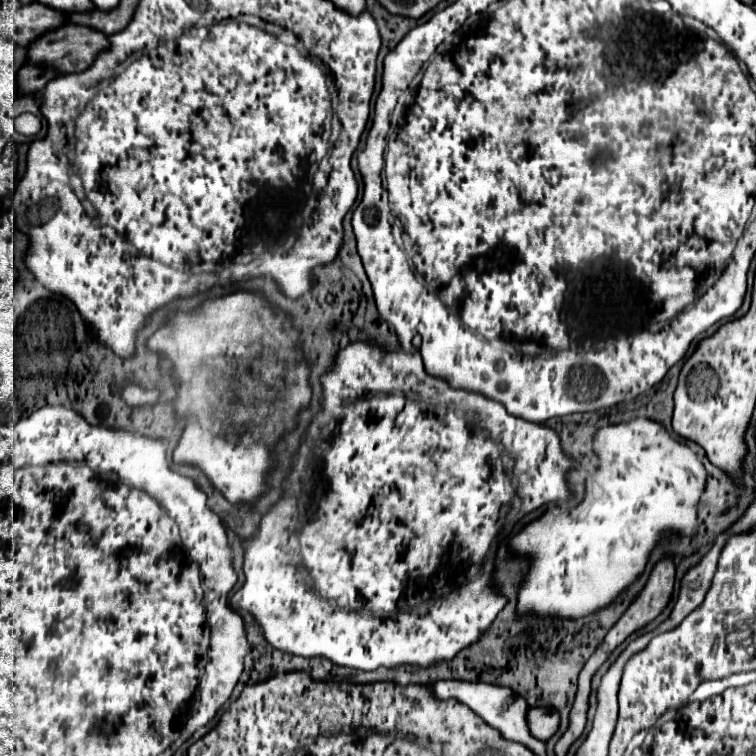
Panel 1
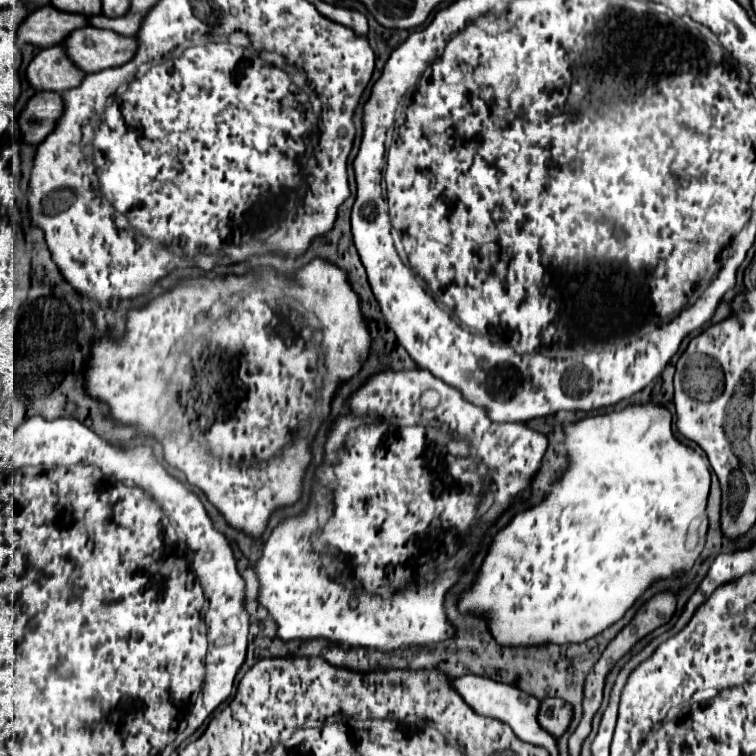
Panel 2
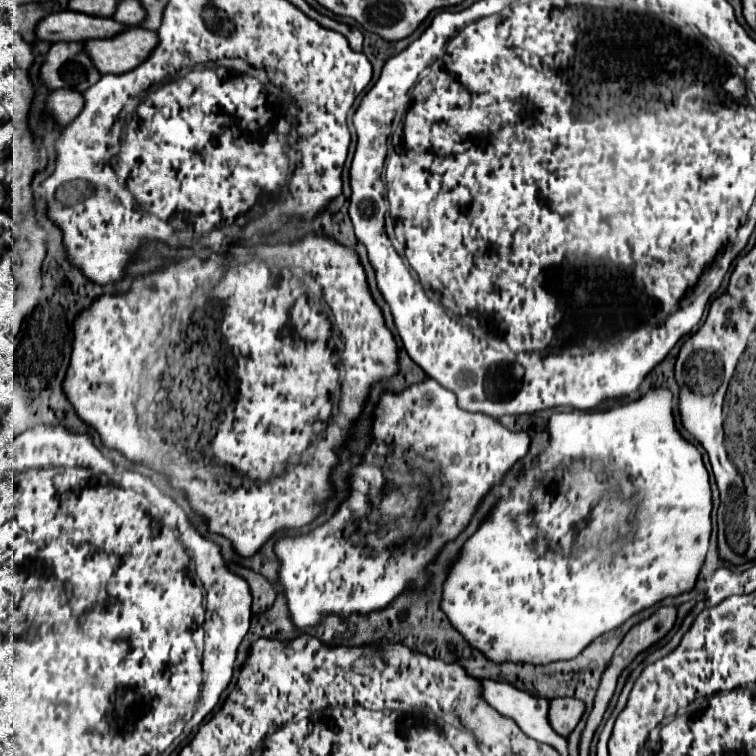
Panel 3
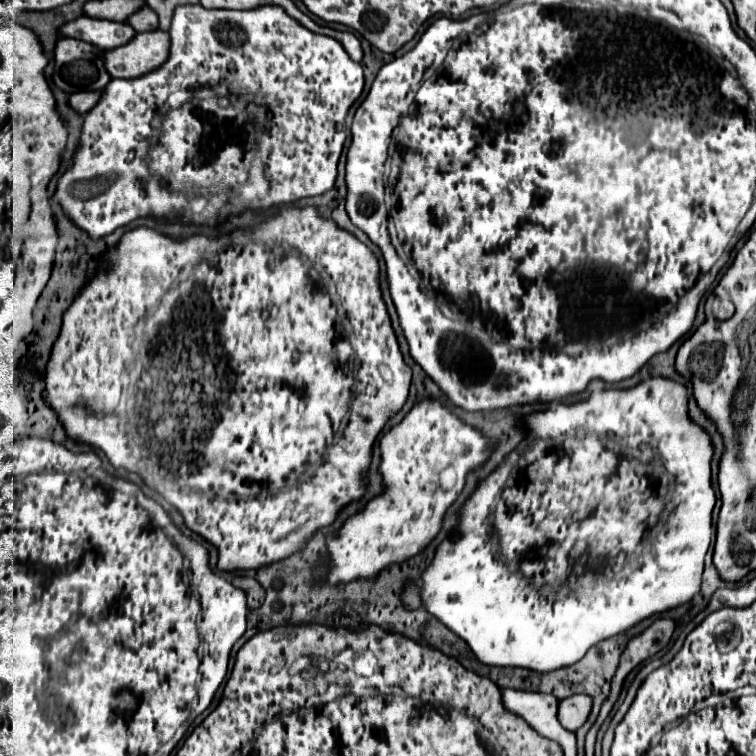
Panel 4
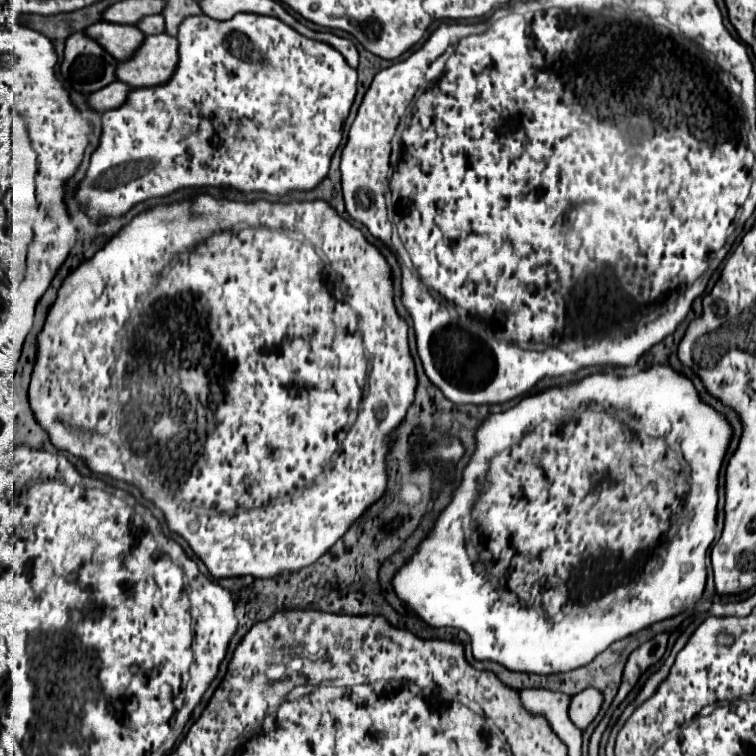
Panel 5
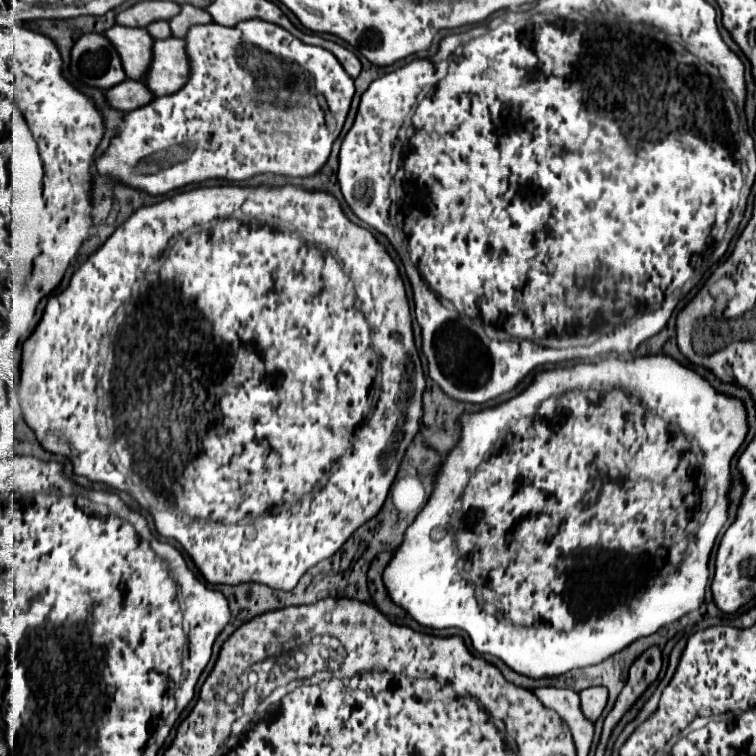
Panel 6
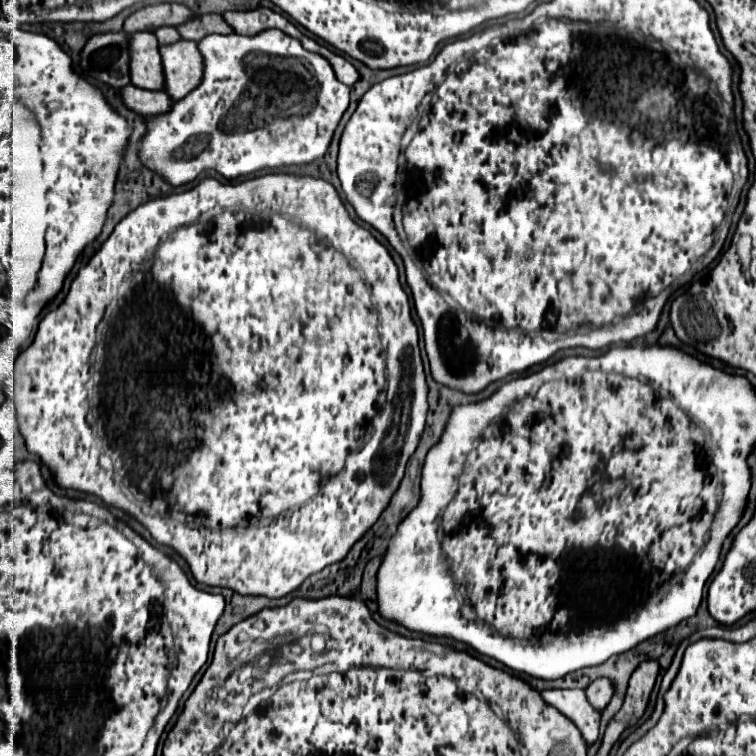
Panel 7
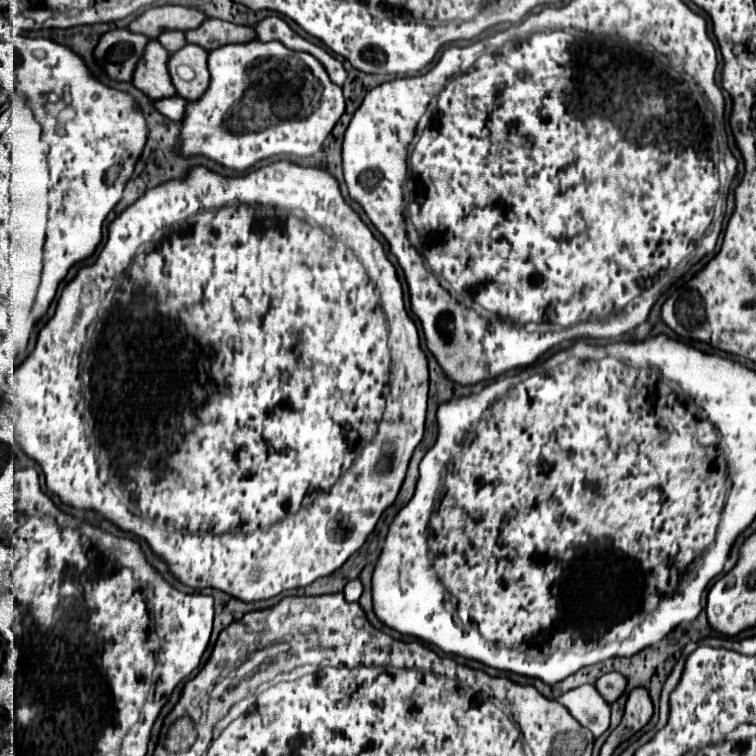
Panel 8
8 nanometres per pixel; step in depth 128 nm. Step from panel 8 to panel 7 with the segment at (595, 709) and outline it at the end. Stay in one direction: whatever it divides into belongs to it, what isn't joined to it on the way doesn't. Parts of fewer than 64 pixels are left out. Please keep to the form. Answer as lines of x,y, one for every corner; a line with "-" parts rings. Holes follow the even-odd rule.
544,690
542,698
546,704
558,708
578,726
586,746
592,746
596,742
600,712
588,704
584,690

